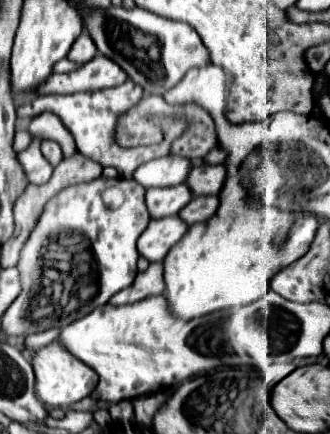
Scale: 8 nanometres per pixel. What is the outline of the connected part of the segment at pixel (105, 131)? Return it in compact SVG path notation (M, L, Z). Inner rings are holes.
M128 79L126 83L122 83L118 87L110 87L110 89L102 89L102 91L86 91L86 93L70 93L70 95L40 95L38 99L32 99L30 103L18 105L18 111L20 111L20 119L36 117L38 113L44 113L44 111L58 115L62 125L72 133L72 137L76 141L76 149L82 155L94 159L102 167L112 165L118 169L120 177L130 179L132 171L138 165L170 153L168 141L164 141L160 145L142 145L142 147L134 147L134 149L122 149L114 141L114 117L122 117L126 111L130 111L134 105L138 105L142 95L144 95L142 87L138 87L132 79Z

